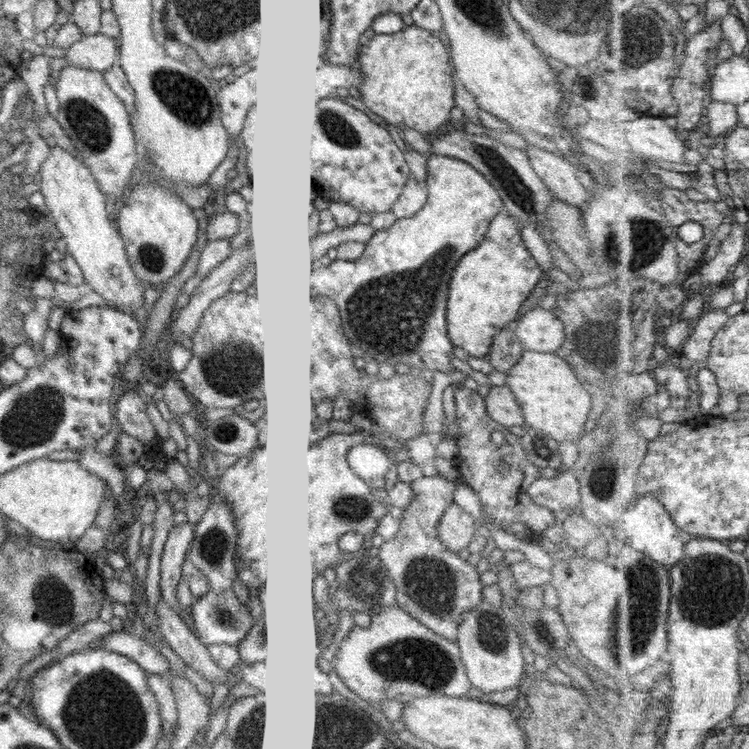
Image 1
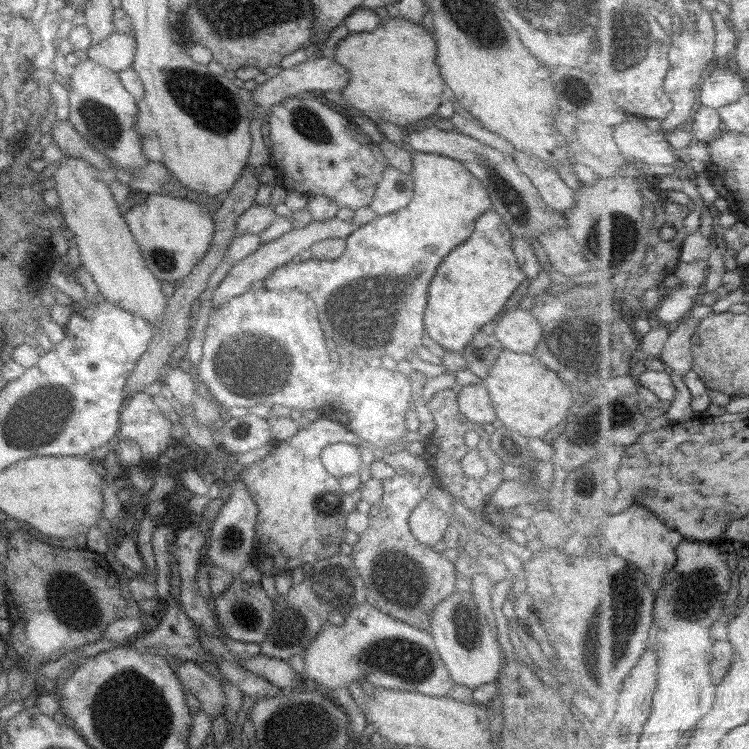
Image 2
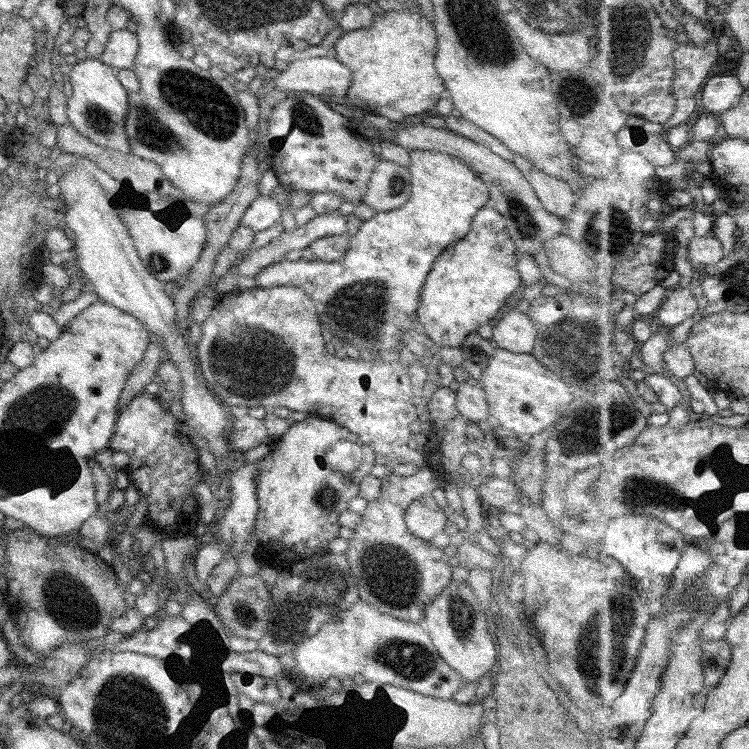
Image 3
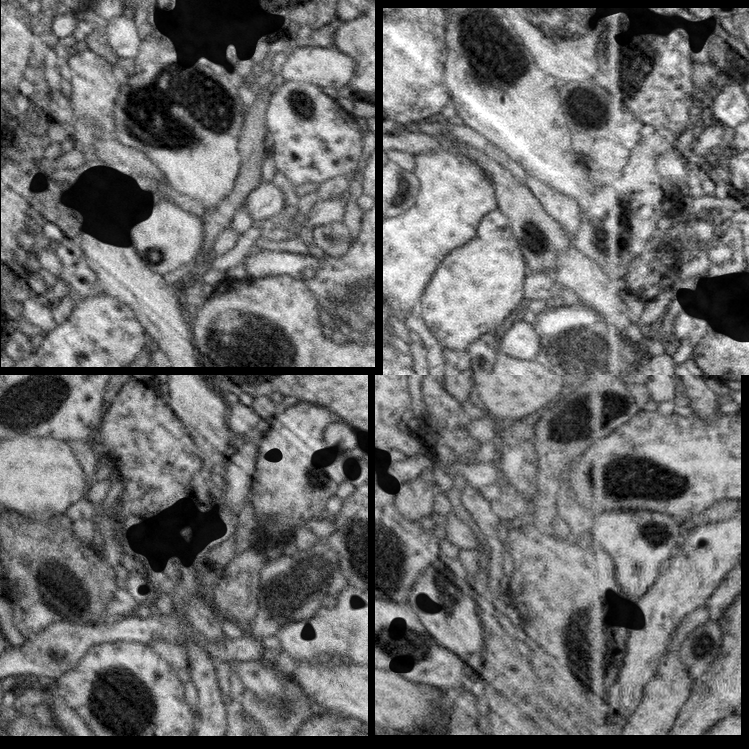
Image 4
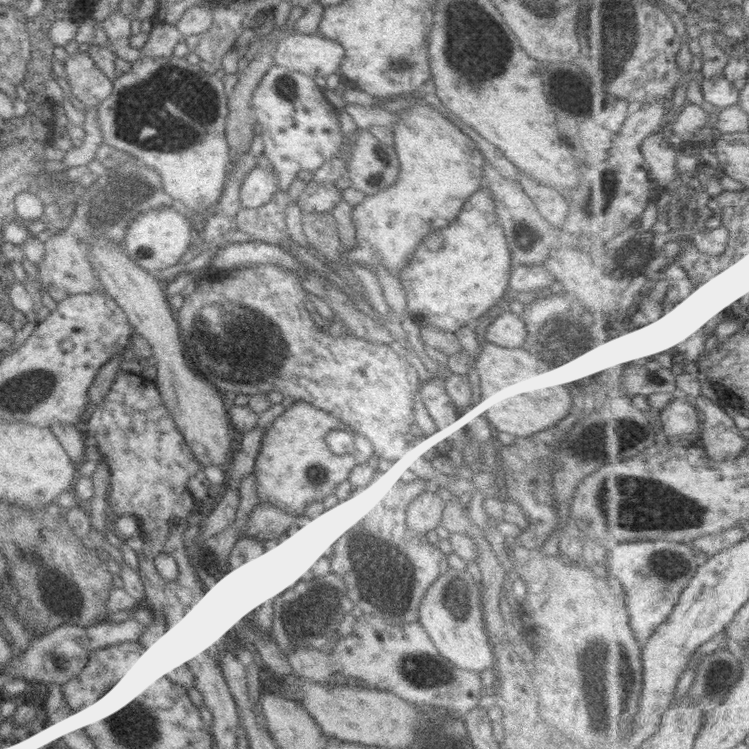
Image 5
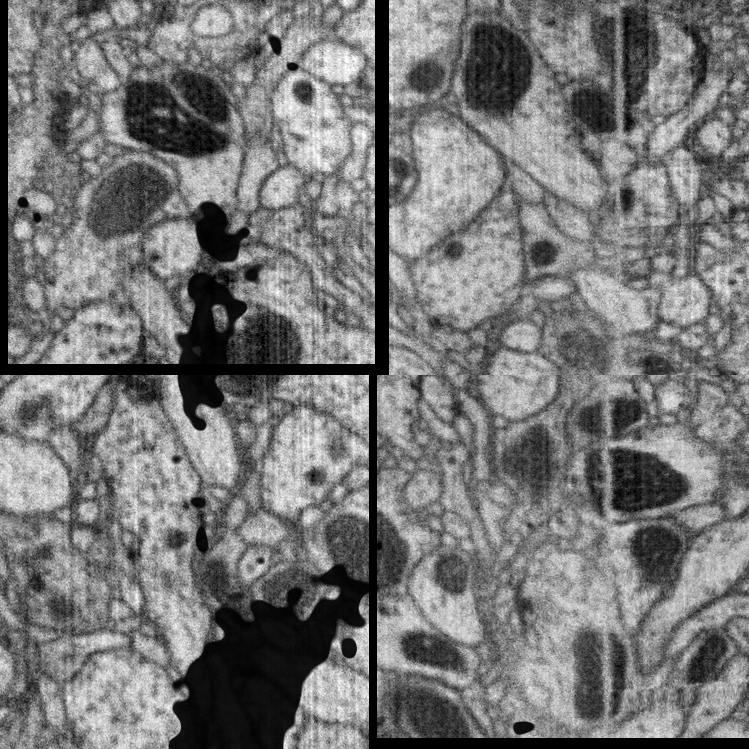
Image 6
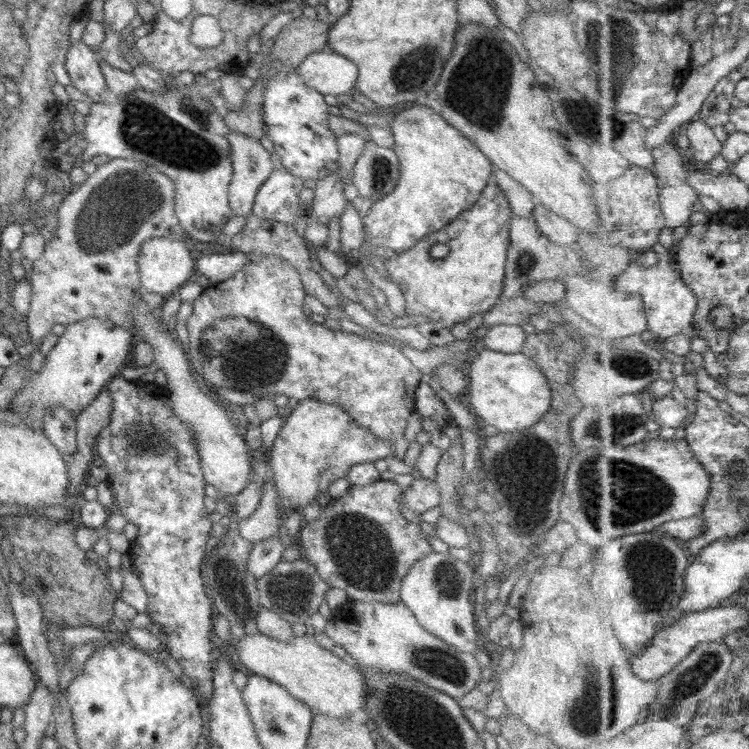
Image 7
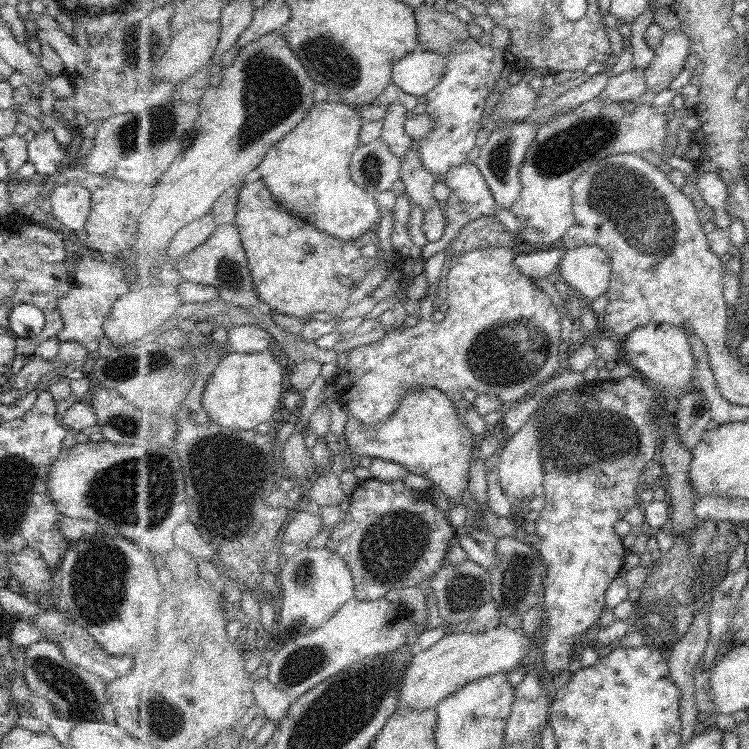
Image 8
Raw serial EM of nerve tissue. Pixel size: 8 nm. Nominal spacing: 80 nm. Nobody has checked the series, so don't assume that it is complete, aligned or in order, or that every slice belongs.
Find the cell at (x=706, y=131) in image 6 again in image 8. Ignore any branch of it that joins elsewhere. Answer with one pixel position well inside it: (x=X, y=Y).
(x=46, y=155)

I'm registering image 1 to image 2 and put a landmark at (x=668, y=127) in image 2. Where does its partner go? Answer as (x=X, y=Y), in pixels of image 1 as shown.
(x=683, y=127)

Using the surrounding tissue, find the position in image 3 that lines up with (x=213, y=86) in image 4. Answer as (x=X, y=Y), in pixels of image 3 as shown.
(x=213, y=94)

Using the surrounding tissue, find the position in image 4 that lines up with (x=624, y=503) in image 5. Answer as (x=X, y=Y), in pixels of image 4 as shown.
(x=607, y=478)

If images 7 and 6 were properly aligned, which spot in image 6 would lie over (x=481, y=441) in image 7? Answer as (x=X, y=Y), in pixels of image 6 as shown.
(x=483, y=429)

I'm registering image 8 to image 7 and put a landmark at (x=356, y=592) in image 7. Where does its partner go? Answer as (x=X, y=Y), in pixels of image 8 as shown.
(x=392, y=592)

